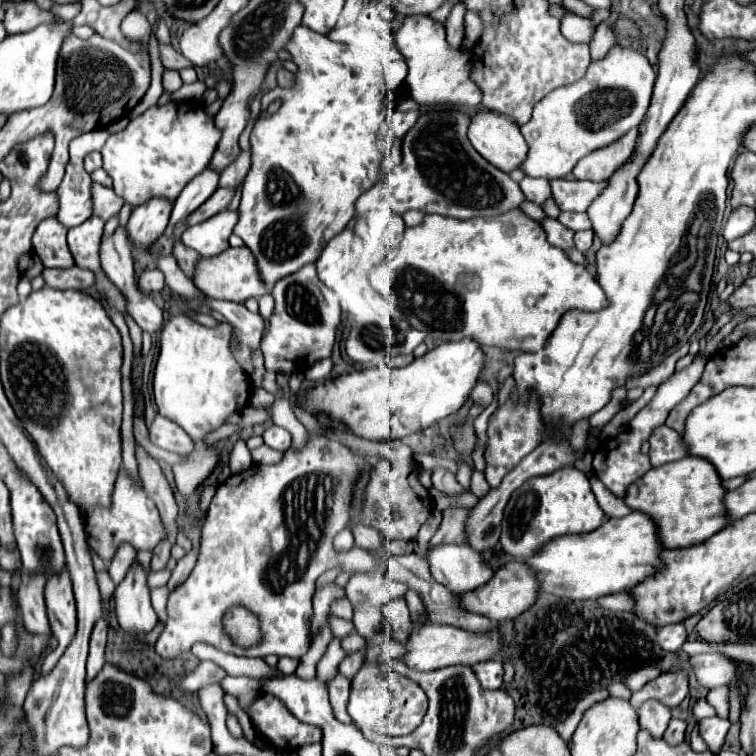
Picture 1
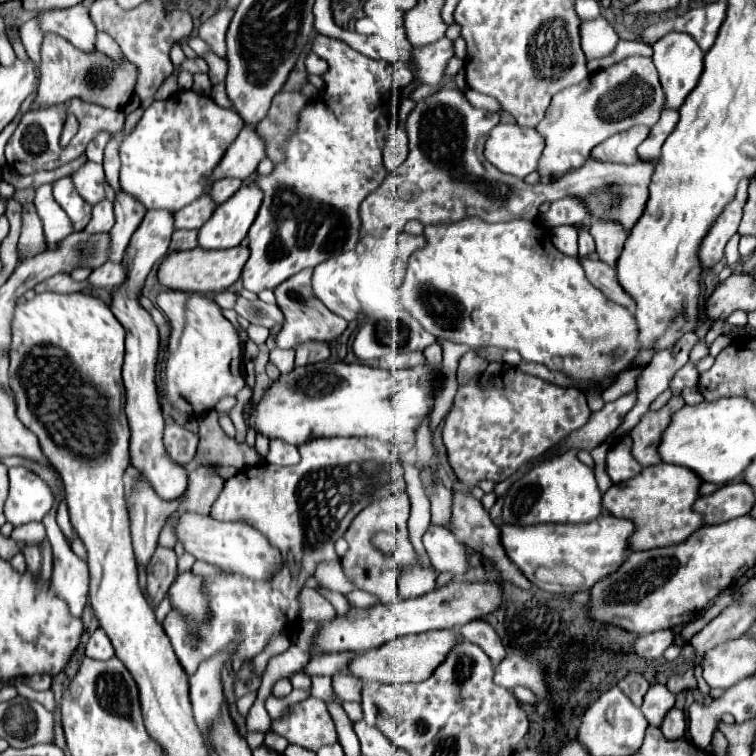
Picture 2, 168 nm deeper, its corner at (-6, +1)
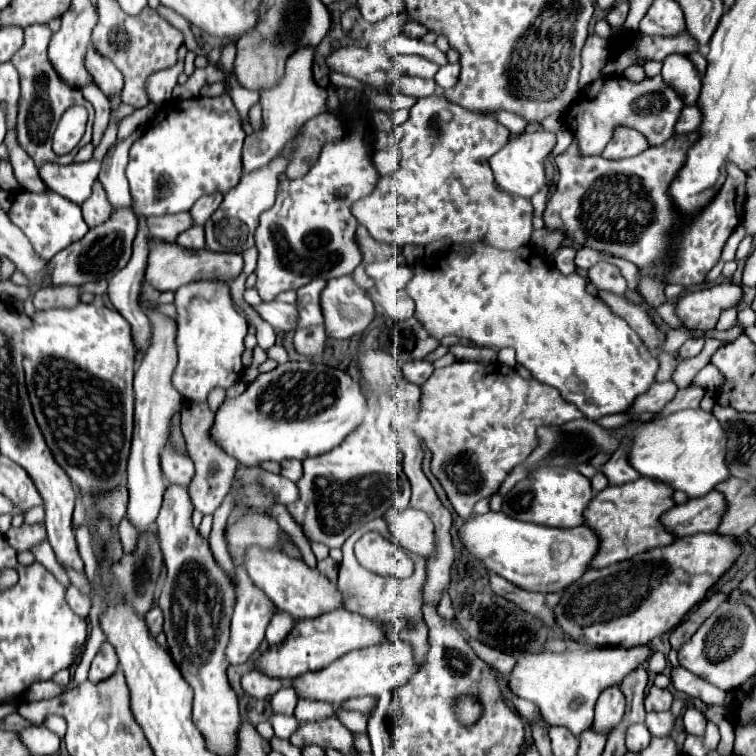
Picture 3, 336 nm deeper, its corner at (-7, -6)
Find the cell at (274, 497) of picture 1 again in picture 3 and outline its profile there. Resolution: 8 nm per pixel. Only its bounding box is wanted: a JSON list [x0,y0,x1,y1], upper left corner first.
[288,424,404,548]

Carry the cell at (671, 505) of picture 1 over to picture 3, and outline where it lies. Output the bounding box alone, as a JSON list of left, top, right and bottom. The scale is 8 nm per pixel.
[584,478,674,570]

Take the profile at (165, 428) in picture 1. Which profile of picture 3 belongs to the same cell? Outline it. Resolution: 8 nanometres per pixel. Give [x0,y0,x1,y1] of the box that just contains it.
[162,448,194,486]

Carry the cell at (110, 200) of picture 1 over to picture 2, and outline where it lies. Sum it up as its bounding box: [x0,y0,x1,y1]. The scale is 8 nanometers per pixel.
[73,161,105,205]

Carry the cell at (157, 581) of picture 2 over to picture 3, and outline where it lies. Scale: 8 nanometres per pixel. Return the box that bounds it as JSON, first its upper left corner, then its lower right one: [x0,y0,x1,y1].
[146,606,162,638]

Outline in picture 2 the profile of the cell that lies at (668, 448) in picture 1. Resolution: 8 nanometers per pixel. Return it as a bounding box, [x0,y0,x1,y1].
[631,397,685,465]

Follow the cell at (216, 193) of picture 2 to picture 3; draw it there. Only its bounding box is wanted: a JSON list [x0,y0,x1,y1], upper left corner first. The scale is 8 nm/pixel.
[190,194,222,226]

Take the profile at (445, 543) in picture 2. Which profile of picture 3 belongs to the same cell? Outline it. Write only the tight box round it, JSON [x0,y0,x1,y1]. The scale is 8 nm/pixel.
[384,508,434,556]

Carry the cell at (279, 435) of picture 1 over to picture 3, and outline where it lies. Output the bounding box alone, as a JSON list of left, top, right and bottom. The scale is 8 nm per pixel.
[282,460,302,482]

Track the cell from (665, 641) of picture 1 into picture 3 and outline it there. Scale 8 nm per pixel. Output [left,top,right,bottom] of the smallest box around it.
[508,646,650,736]

